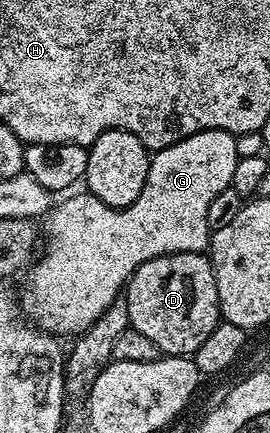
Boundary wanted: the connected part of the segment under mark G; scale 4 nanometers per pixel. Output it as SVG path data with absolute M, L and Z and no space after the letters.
M201 131L176 141L176 145L153 152L144 189L140 197L127 207L106 207L104 201L89 193L67 194L63 198L67 199L59 207L51 206L44 215L46 231L51 235L50 244L42 256L37 256L38 264L36 259L29 268L30 284L22 299L20 295L24 311L26 306L27 313L38 318L37 326L55 337L83 333L123 294L134 270L144 261L172 253L205 252L212 234L208 225L208 209L216 193L231 186L232 173L236 173L240 158L234 140L235 136L226 131Z

